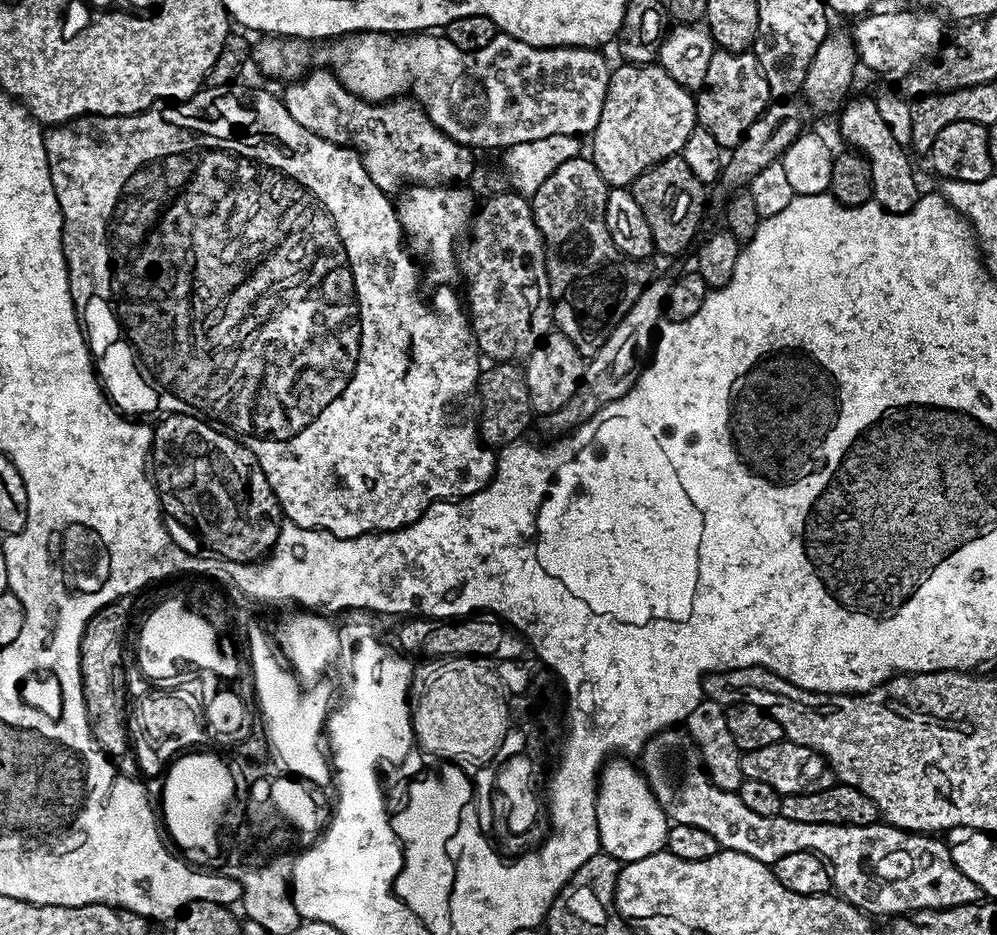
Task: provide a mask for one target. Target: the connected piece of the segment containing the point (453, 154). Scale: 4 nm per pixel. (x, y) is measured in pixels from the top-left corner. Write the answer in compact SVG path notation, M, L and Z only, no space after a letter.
M312 72L293 79L292 84L285 92L282 99L290 118L298 122L298 126L306 126L310 134L318 134L318 138L326 138L335 144L342 144L354 148L360 155L366 174L383 192L391 193L392 188L401 186L415 186L418 184L430 184L433 186L460 186L472 176L476 168L476 160L473 149L464 144L459 144L450 139L430 118L424 113L423 107L415 99L397 98L387 102L373 102L363 100L356 96L337 78L335 72Z

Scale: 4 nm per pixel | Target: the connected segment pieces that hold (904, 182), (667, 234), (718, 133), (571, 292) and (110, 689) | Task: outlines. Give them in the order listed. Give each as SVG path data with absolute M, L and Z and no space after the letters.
M875 99L850 100L843 105L844 113L840 116L841 138L848 143L845 145L851 146L868 159L872 171L872 195L875 203L888 212L908 212L920 199L922 189L916 185L916 176L912 173L912 164L908 161L909 153L905 145L898 143L894 134L890 134L886 127L886 122L882 122L882 114L878 114Z
M683 155L671 156L655 164L653 168L646 169L630 185L630 191L638 206L642 206L646 222L650 222L650 234L657 253L676 256L688 247L693 247L697 239L696 231L700 228L700 219L704 216L706 186L701 180L694 178L690 166L686 166Z
M713 51L710 67L706 70L706 82L696 96L696 118L699 127L714 134L721 149L731 150L736 147L746 130L767 110L773 99L766 78L760 69L755 55L747 52Z
M581 154L562 162L530 198L548 258L555 327L586 358L591 358L610 338L618 322L626 318L642 287L641 281L632 280L636 276L633 261L622 255L610 238L606 226L609 191L610 185L598 174L592 159Z
M135 595L123 596L95 612L86 626L80 647L80 673L92 736L105 754L115 758L117 773L133 778L141 775L142 765L137 762L136 753L130 750L130 701L128 672L124 669L124 643L128 640L128 623L132 620L136 599Z

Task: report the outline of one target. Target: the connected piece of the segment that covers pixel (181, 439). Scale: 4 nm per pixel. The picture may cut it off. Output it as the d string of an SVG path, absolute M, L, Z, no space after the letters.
M168 414L161 420L152 433L150 453L161 509L178 523L196 528L219 559L239 564L263 560L276 546L282 513L256 455L203 418Z

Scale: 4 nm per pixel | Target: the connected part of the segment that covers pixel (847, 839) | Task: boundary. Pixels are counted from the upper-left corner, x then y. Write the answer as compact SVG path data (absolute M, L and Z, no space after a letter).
M673 726L651 735L642 760L643 774L672 824L698 826L698 830L713 836L721 849L741 852L769 866L776 865L778 858L786 858L786 854L815 852L827 863L835 891L865 914L891 918L902 912L975 904L981 899L977 884L970 882L952 861L951 847L935 835L909 834L887 822L846 826L790 822L781 815L754 814L737 793L714 786L700 762L695 742L683 727Z

